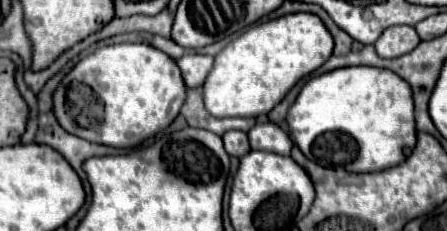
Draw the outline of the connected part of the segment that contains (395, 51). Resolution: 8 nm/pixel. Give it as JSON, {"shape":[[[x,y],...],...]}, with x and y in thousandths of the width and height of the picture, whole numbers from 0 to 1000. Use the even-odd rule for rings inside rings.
{"shape":[[[877,113],[841,173],[841,225],[855,251],[890,251],[922,225],[940,190],[926,113]]]}

